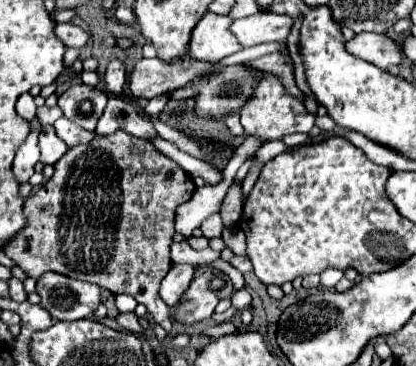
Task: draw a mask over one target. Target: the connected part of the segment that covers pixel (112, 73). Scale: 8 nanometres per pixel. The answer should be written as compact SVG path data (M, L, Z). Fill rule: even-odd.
M111 61L105 71L105 87L109 93L121 95L125 85L125 65L121 61Z

